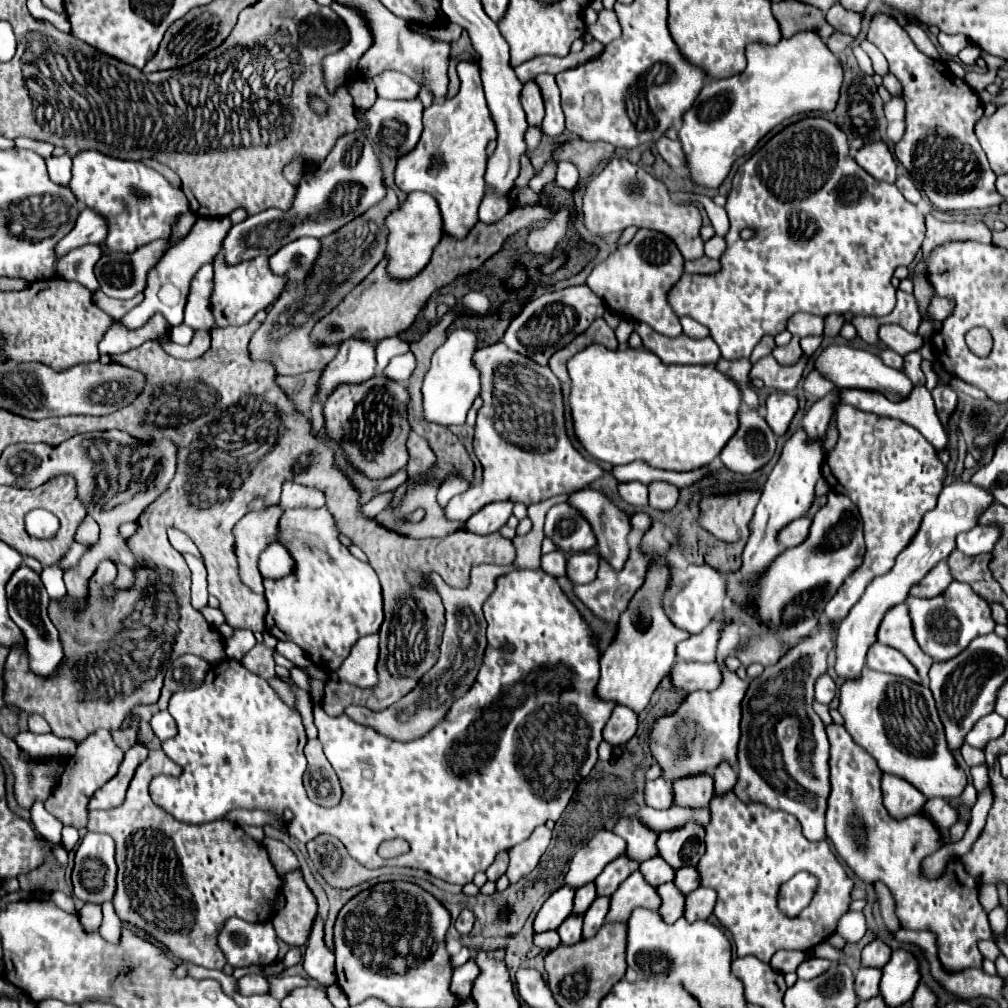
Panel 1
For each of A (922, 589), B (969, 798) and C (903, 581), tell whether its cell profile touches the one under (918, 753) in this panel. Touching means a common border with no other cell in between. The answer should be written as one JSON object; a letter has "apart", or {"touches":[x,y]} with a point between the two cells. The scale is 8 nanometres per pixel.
{"A":"apart","B":{"touches":[960,795]},"C":{"touches":[856,677]}}

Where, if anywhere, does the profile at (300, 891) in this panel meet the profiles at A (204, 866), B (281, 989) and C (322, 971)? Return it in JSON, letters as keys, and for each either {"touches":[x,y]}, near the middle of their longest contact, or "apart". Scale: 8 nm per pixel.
{"A":{"touches":[282,883]},"B":"apart","C":{"touches":[310,931]}}

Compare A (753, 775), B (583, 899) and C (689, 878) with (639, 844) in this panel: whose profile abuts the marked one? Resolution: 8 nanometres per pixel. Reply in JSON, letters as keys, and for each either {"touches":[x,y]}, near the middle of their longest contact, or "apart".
{"A":"apart","B":"apart","C":"apart"}

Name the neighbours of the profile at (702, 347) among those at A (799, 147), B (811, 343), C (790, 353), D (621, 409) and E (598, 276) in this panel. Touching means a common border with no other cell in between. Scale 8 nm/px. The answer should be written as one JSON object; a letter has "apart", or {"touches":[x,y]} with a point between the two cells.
{"A":{"touches":[715,343]},"B":"apart","C":"apart","D":{"touches":[675,363]},"E":{"touches":[656,331]}}

